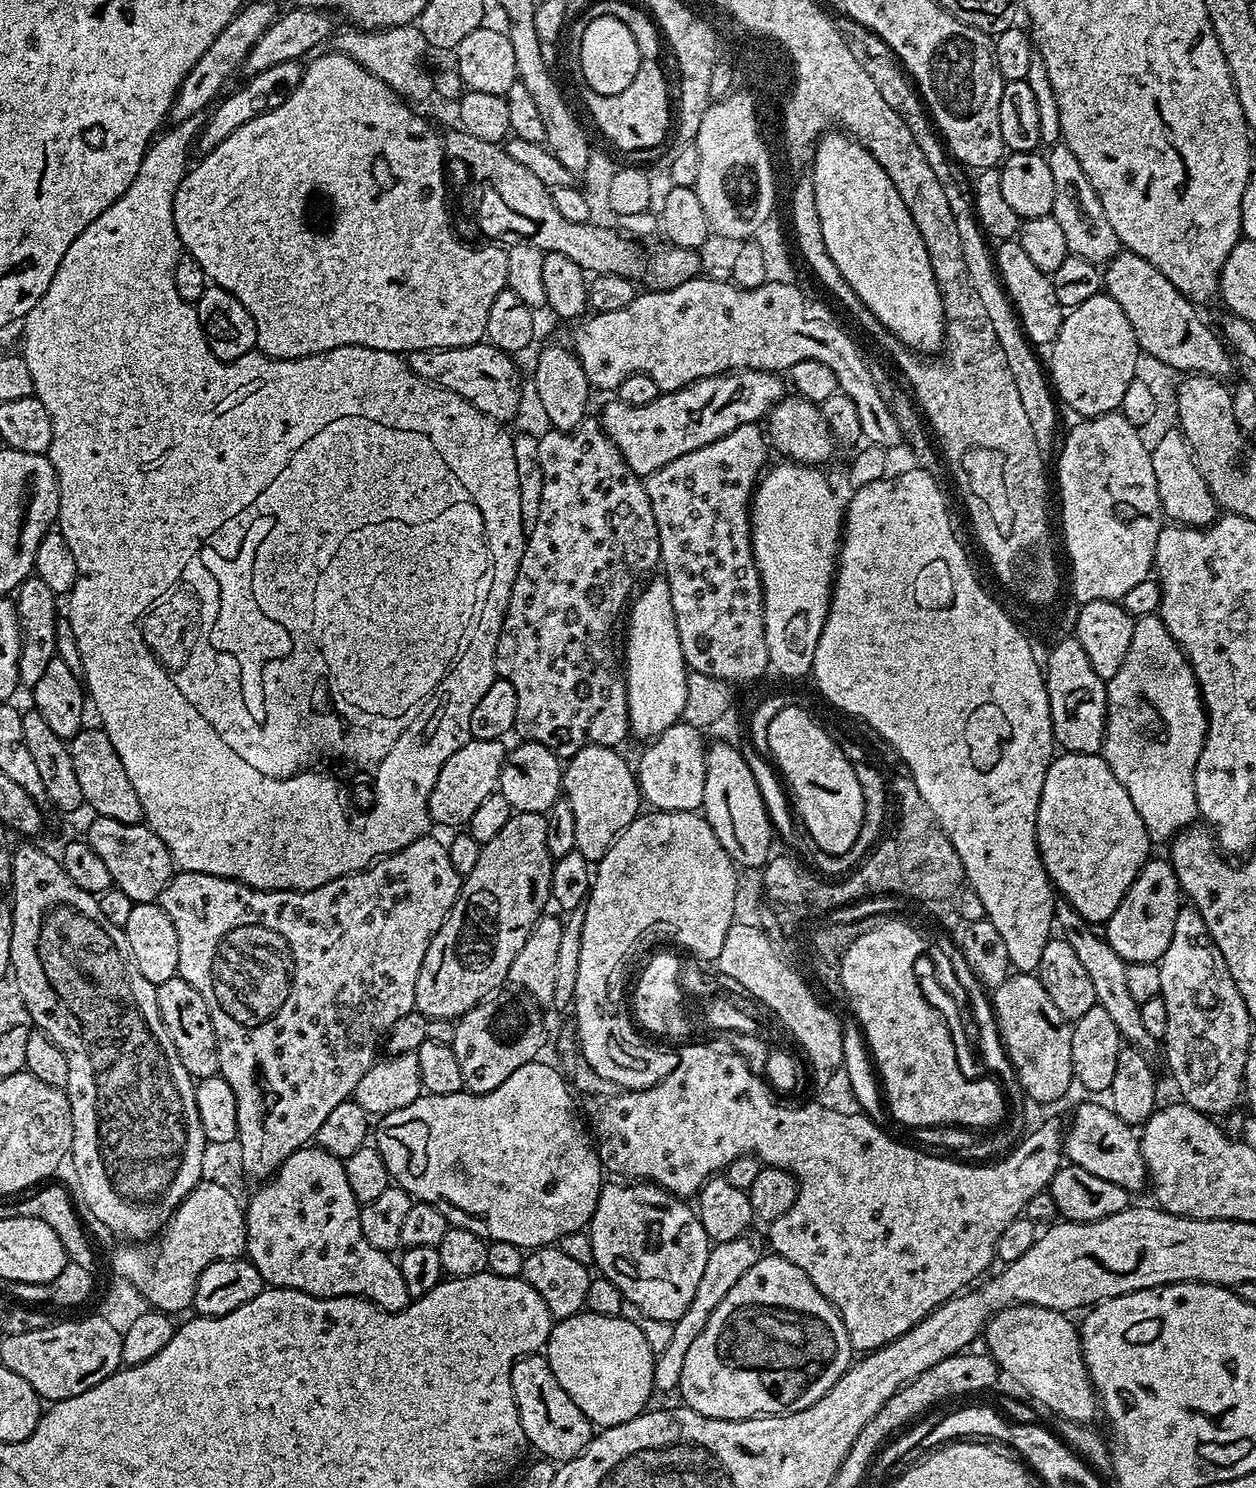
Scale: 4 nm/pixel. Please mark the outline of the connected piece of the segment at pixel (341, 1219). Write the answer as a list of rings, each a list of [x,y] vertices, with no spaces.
[[[305,1146],[300,1148],[294,1154],[290,1154],[290,1158],[286,1158],[286,1162],[282,1162],[282,1166],[277,1169],[275,1176],[263,1185],[261,1192],[256,1192],[252,1196],[252,1201],[246,1204],[244,1214],[244,1231],[246,1233],[246,1256],[252,1261],[252,1264],[258,1270],[258,1274],[264,1279],[265,1285],[274,1288],[293,1288],[299,1292],[305,1292],[311,1296],[319,1296],[327,1298],[330,1296],[359,1296],[366,1300],[371,1300],[377,1308],[383,1308],[390,1312],[401,1312],[403,1308],[408,1307],[410,1297],[406,1290],[406,1282],[402,1282],[402,1274],[400,1273],[399,1263],[391,1260],[387,1251],[370,1246],[370,1242],[362,1234],[362,1226],[360,1225],[360,1209],[361,1205],[357,1204],[354,1194],[348,1185],[346,1178],[346,1170],[344,1169],[344,1160],[339,1156],[332,1156],[329,1152],[315,1146]]]

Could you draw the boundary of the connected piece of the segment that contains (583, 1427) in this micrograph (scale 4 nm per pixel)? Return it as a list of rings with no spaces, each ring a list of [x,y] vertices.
[[[533,1354],[516,1361],[512,1367],[512,1389],[524,1436],[533,1449],[536,1447],[544,1455],[541,1457],[552,1462],[574,1460],[592,1441],[594,1425],[574,1406],[570,1394],[558,1386],[558,1378],[554,1378],[554,1370],[550,1370],[543,1355]]]

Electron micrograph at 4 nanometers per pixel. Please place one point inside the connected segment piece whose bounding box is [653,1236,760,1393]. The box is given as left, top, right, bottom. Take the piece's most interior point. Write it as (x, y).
(727, 1262)

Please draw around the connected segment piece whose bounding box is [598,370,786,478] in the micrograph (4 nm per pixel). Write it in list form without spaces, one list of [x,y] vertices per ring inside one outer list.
[[[733,370],[722,376],[706,376],[677,392],[657,395],[656,400],[646,406],[630,406],[618,398],[612,398],[598,420],[604,433],[624,455],[630,470],[646,478],[674,458],[690,450],[698,450],[730,434],[738,426],[763,421],[772,407],[786,395],[780,379],[774,372],[751,370]]]

